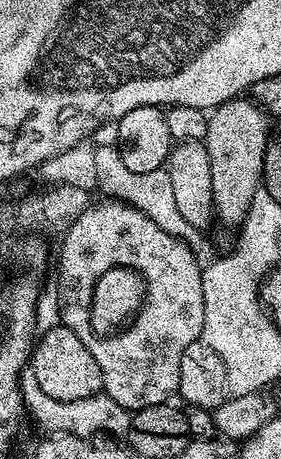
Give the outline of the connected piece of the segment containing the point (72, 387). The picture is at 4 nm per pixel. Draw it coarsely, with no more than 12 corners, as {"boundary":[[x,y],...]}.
{"boundary":[[65,326],[32,349],[40,390],[60,402],[103,391],[102,371]]}

